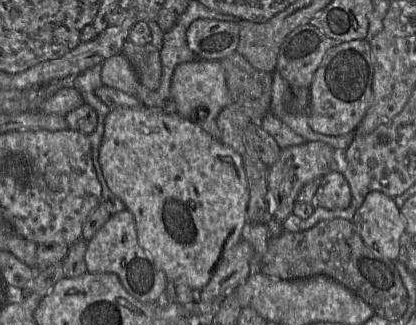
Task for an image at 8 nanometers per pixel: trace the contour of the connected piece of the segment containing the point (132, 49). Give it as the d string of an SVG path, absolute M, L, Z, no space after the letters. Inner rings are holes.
M126 40L120 53L127 58L143 86L153 91L158 89L162 66L159 50L152 43L136 45Z

